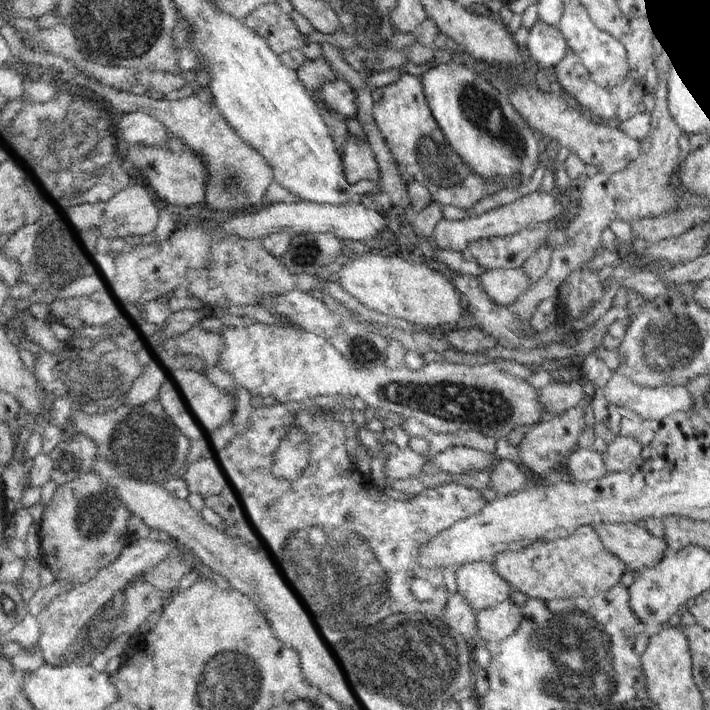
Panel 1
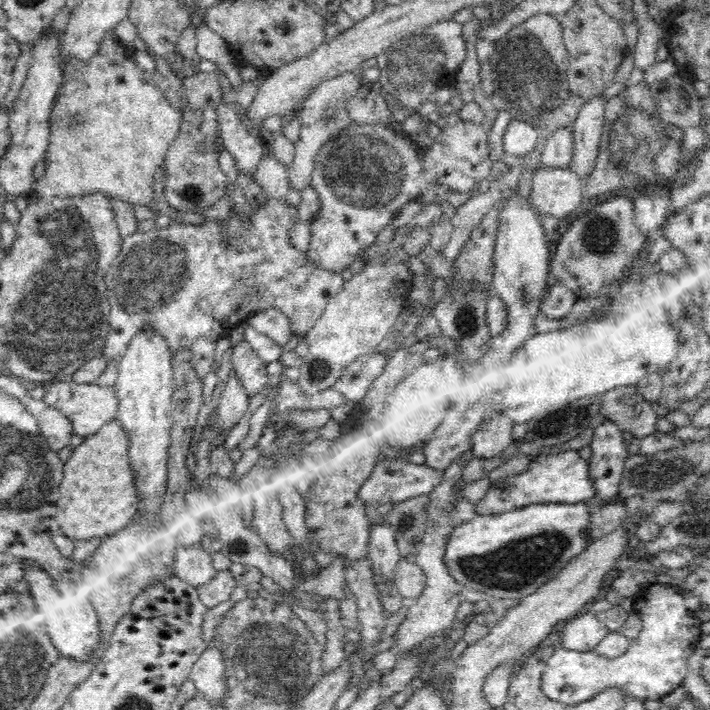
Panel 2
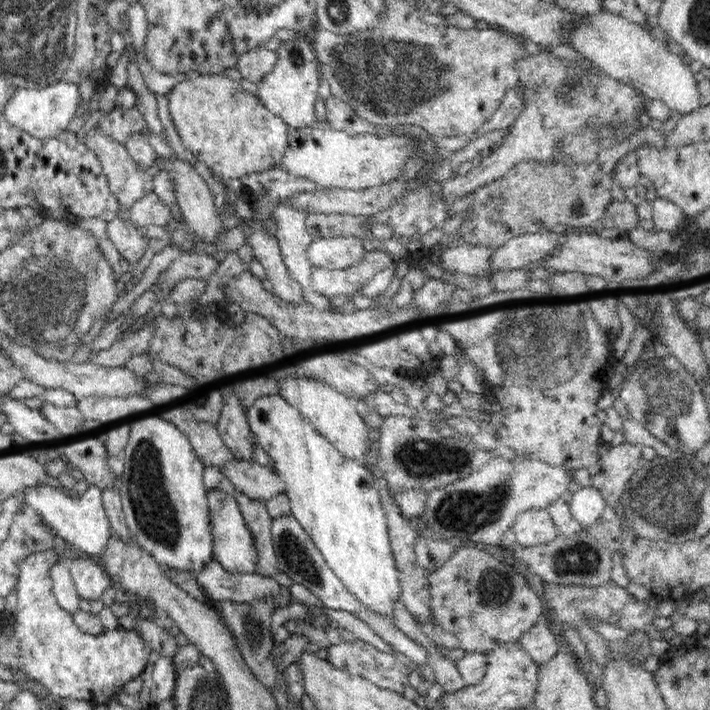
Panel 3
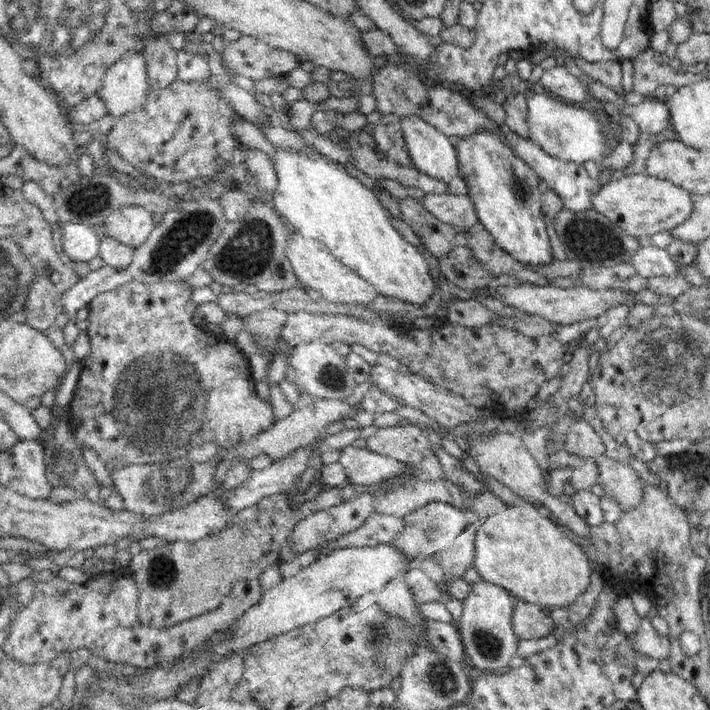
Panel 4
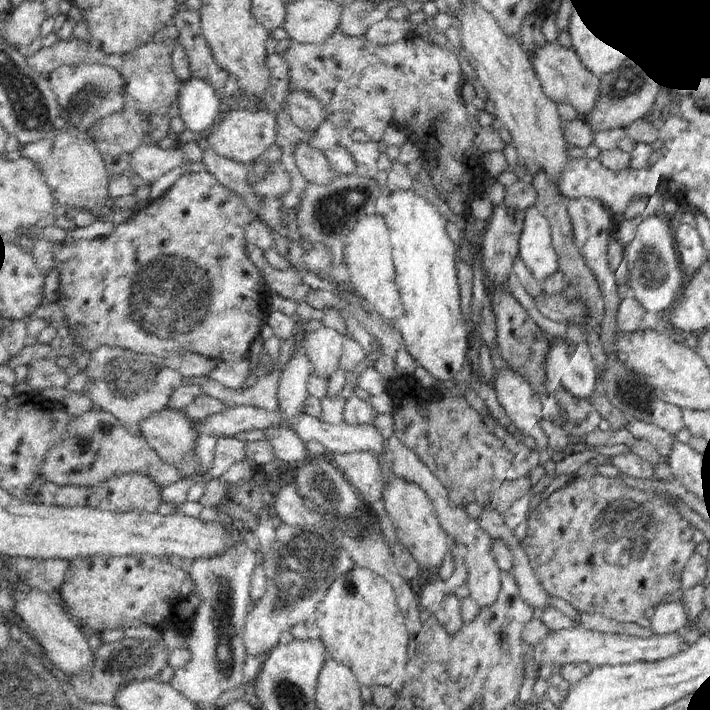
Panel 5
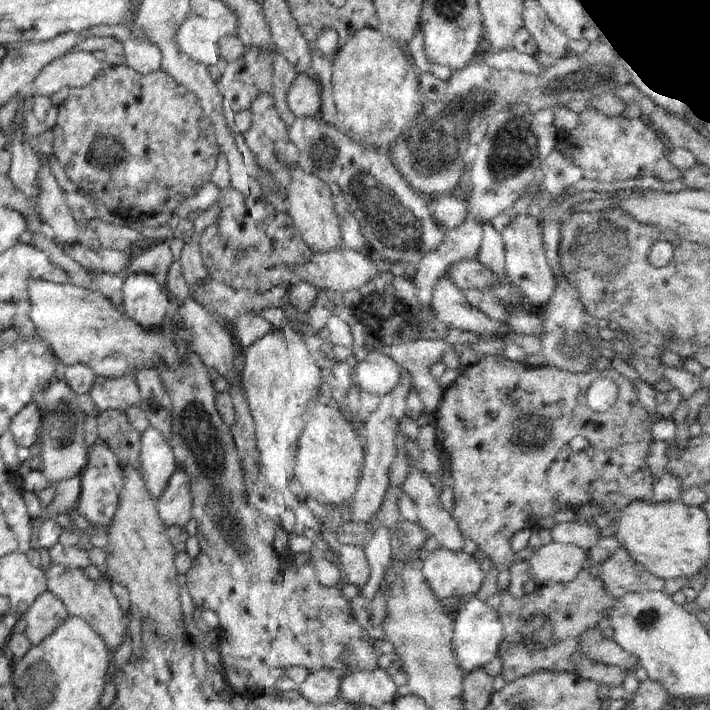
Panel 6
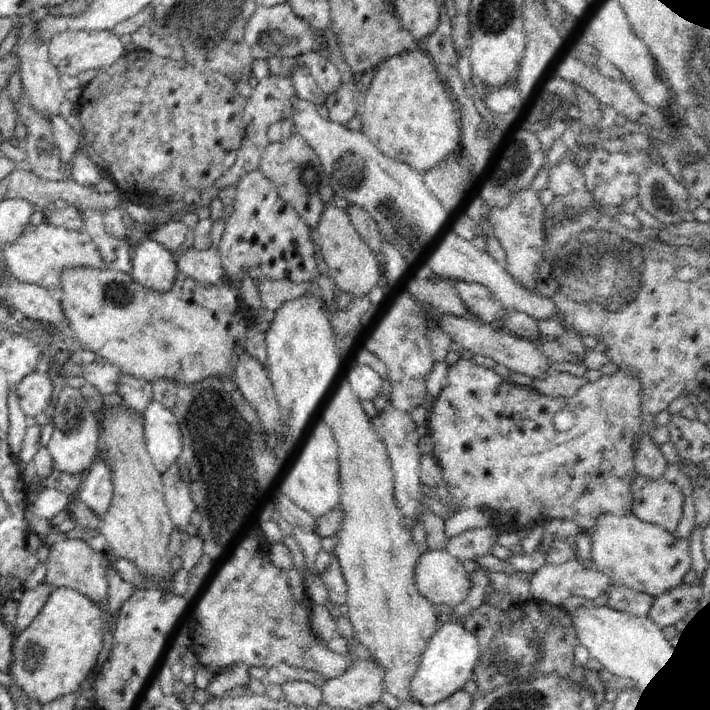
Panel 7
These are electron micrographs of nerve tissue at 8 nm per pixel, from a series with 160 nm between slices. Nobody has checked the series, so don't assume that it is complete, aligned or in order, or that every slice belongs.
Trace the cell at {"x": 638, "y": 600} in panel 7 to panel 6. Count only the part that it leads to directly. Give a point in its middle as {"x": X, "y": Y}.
{"x": 620, "y": 574}

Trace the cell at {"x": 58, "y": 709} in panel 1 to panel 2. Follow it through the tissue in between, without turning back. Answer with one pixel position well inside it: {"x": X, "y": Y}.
{"x": 106, "y": 5}

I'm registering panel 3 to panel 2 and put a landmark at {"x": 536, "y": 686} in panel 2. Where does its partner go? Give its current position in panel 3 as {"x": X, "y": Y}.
{"x": 31, "y": 541}

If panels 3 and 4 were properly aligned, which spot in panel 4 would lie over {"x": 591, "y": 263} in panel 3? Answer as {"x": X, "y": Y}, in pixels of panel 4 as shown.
{"x": 139, "y": 511}

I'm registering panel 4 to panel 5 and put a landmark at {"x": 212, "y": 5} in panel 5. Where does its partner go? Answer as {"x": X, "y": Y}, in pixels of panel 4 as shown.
{"x": 29, "y": 141}

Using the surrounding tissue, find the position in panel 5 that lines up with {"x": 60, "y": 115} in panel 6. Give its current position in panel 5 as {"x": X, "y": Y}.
{"x": 680, "y": 563}

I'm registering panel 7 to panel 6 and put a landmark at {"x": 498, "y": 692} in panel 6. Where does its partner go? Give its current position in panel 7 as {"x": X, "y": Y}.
{"x": 471, "y": 708}

